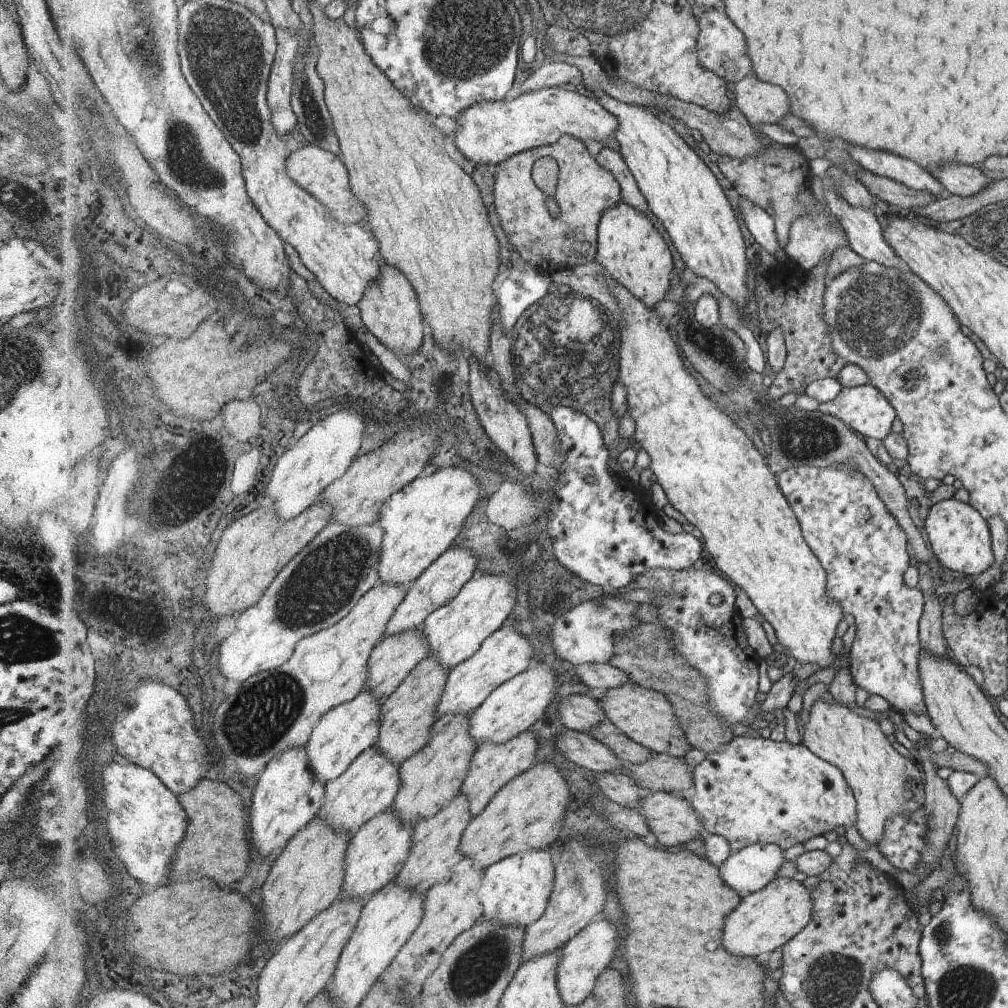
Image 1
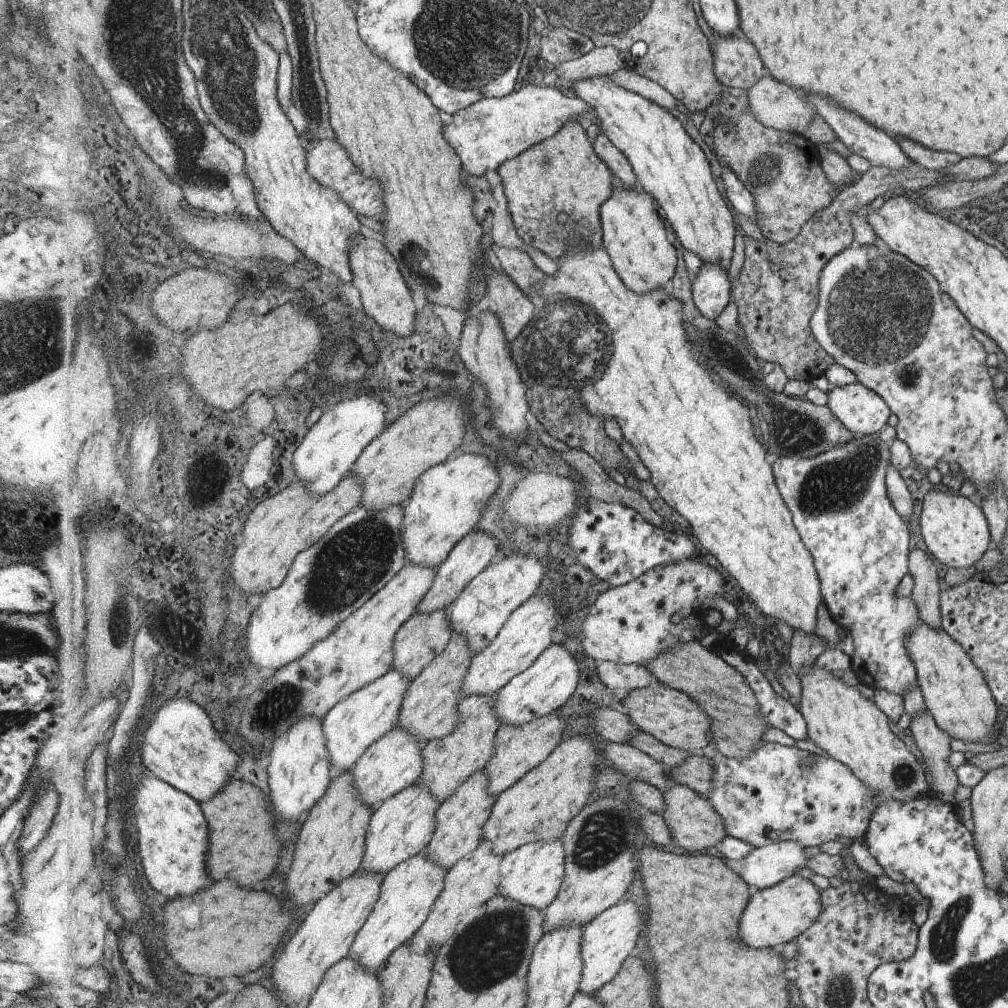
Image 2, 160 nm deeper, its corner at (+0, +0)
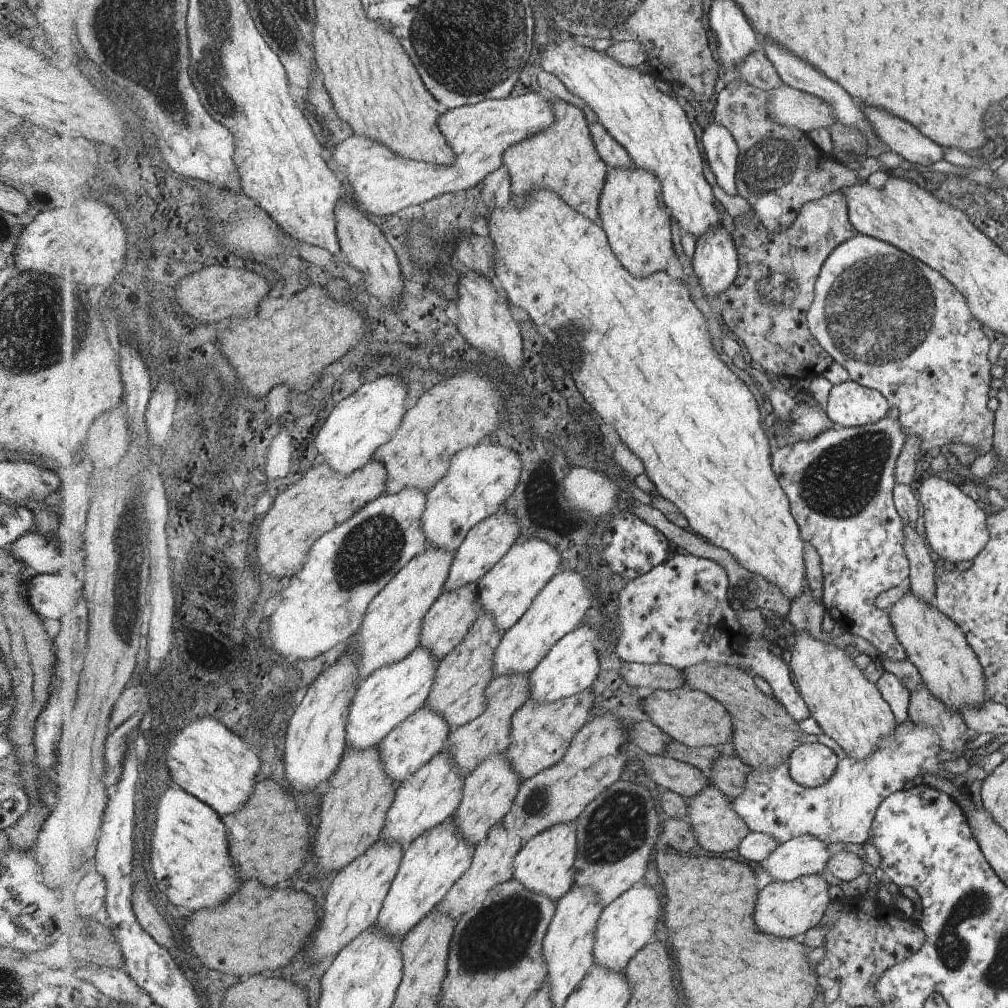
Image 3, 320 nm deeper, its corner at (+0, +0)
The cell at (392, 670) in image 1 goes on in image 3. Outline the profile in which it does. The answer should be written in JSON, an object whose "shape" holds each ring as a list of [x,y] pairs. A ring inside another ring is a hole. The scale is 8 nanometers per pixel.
{"shape":[[[479,582],[469,583],[455,591],[445,590],[425,615],[420,645],[427,647],[440,661],[466,639],[467,633],[483,613],[478,584]]]}

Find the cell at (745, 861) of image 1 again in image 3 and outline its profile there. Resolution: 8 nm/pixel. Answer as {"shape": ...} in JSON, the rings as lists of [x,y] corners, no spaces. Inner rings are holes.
{"shape":[[[803,835],[781,843],[761,866],[773,880],[794,881],[827,871],[831,857],[828,842],[815,835]]]}

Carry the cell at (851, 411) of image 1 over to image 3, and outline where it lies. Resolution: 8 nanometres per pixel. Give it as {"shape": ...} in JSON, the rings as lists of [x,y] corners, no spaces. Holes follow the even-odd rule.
{"shape":[[[853,380],[834,385],[825,407],[830,417],[841,427],[860,427],[885,418],[890,401],[877,389]]]}

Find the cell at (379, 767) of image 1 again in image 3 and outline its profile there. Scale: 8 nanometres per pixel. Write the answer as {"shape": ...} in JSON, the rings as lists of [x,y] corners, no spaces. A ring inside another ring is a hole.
{"shape":[[[423,707],[418,710],[409,719],[394,728],[378,746],[388,775],[396,784],[401,784],[404,780],[409,779],[422,766],[447,748],[448,738],[453,729],[452,724],[435,709]]]}

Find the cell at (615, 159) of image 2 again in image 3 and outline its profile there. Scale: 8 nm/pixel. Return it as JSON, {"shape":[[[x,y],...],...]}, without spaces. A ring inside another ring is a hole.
{"shape":[[[597,120],[590,124],[595,146],[606,163],[613,169],[635,167],[630,152]]]}

